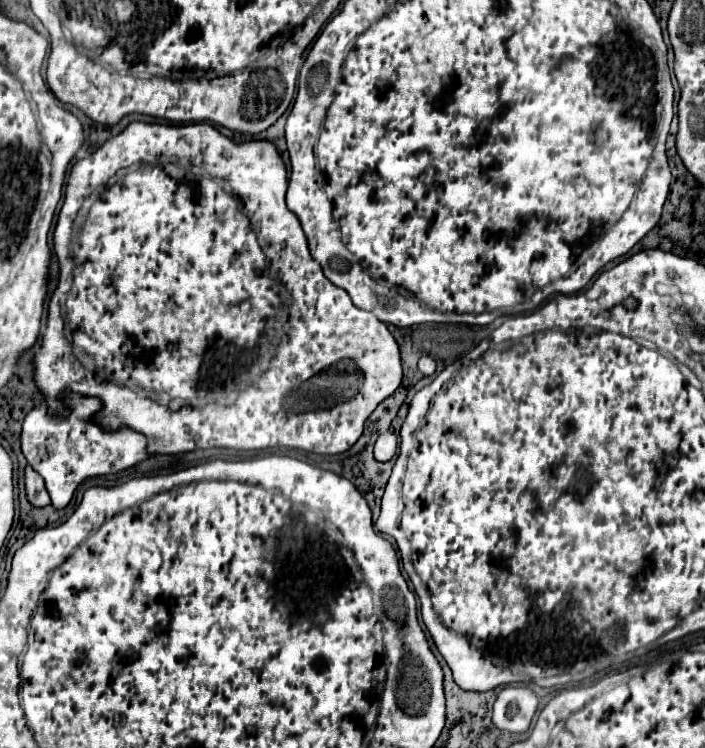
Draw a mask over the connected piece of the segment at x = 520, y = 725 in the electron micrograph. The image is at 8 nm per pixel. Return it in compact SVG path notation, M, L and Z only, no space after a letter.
M506 686L500 690L492 722L500 730L508 732L526 732L530 728L530 720L538 708L538 696L526 686Z

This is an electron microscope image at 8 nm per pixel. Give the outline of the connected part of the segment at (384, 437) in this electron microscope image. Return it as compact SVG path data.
M390 430L384 432L384 434L380 434L378 440L376 440L376 444L374 444L374 458L378 462L392 460L392 456L396 452L396 446L398 446L398 440L396 440L396 436Z

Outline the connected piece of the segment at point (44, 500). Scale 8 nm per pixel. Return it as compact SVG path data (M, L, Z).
M26 466L26 496L28 496L28 502L36 508L44 508L50 504L50 496L46 492L42 476L36 474L30 466Z

